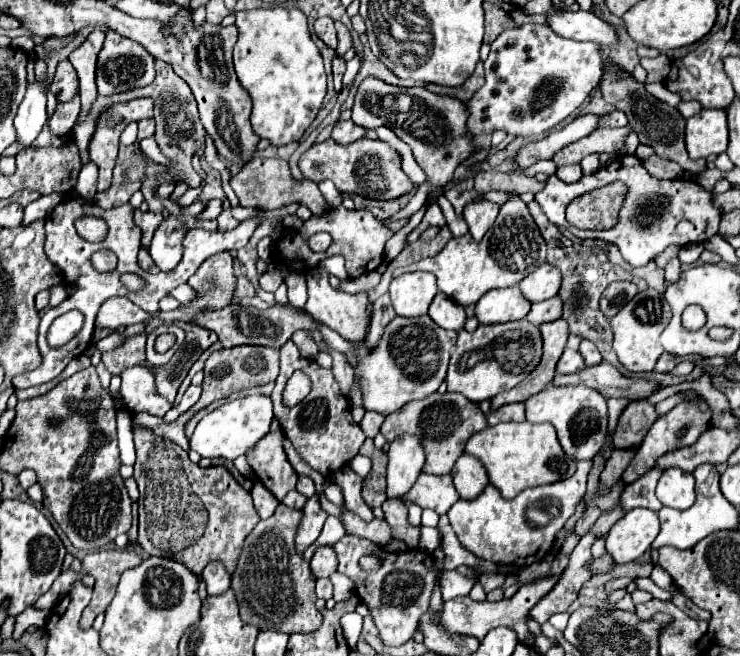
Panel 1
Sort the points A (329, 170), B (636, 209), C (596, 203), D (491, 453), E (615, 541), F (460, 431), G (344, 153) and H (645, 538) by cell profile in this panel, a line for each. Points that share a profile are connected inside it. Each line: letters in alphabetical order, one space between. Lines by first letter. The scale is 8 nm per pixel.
A G
B
C
D
E H
F

